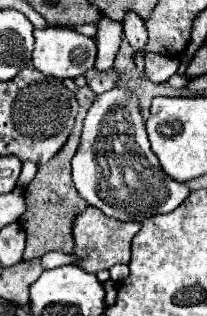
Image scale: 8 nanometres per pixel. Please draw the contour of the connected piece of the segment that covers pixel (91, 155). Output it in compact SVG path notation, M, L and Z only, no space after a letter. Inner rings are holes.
M113 88L95 98L71 166L73 184L87 204L119 222L143 222L147 216L171 212L189 196L189 188L171 180L151 152L139 98L129 88Z

